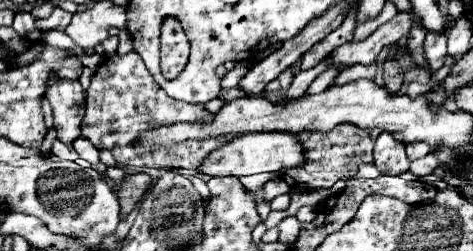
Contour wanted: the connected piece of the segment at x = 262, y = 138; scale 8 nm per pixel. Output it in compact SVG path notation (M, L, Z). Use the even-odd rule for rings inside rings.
M251 133L241 135L225 143L223 147L211 151L207 159L199 165L201 175L217 175L217 177L243 177L243 175L257 175L265 171L283 171L297 167L303 161L303 147L299 147L299 135L285 135L285 133Z

